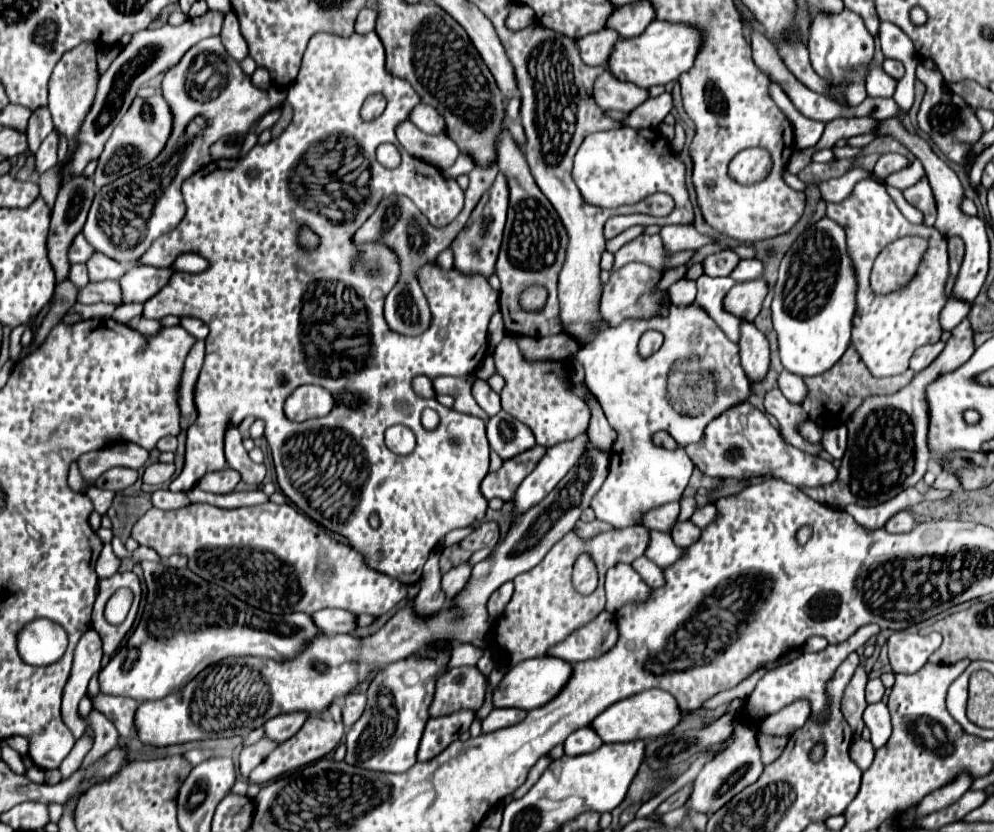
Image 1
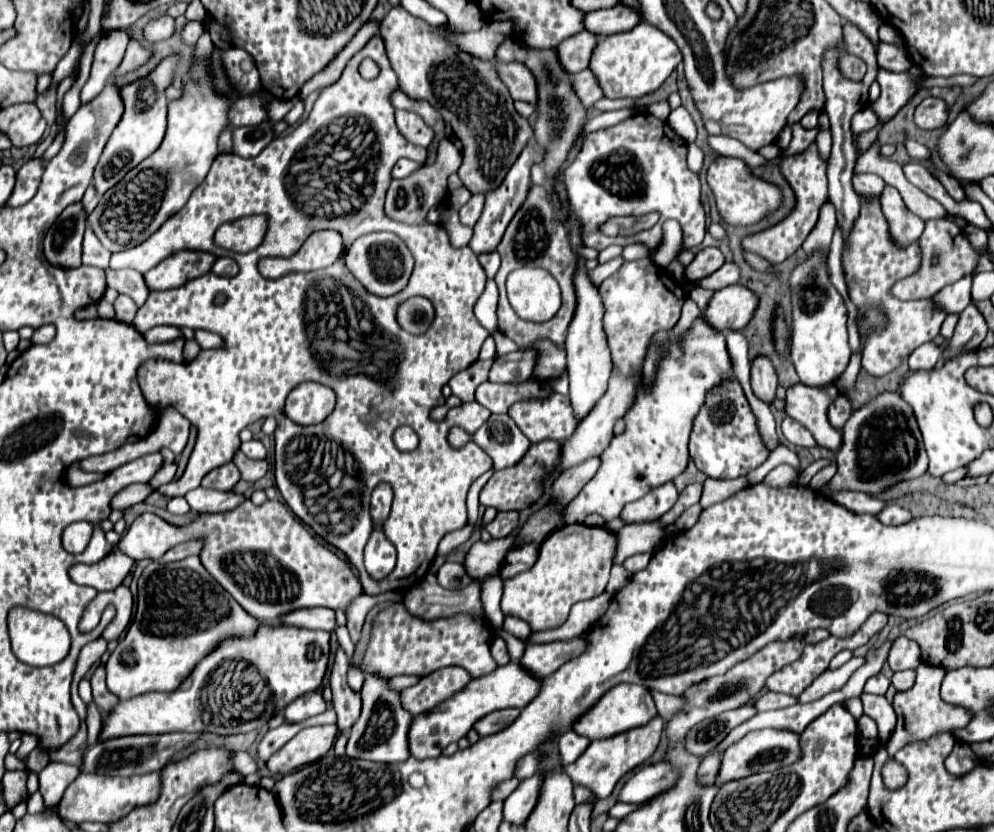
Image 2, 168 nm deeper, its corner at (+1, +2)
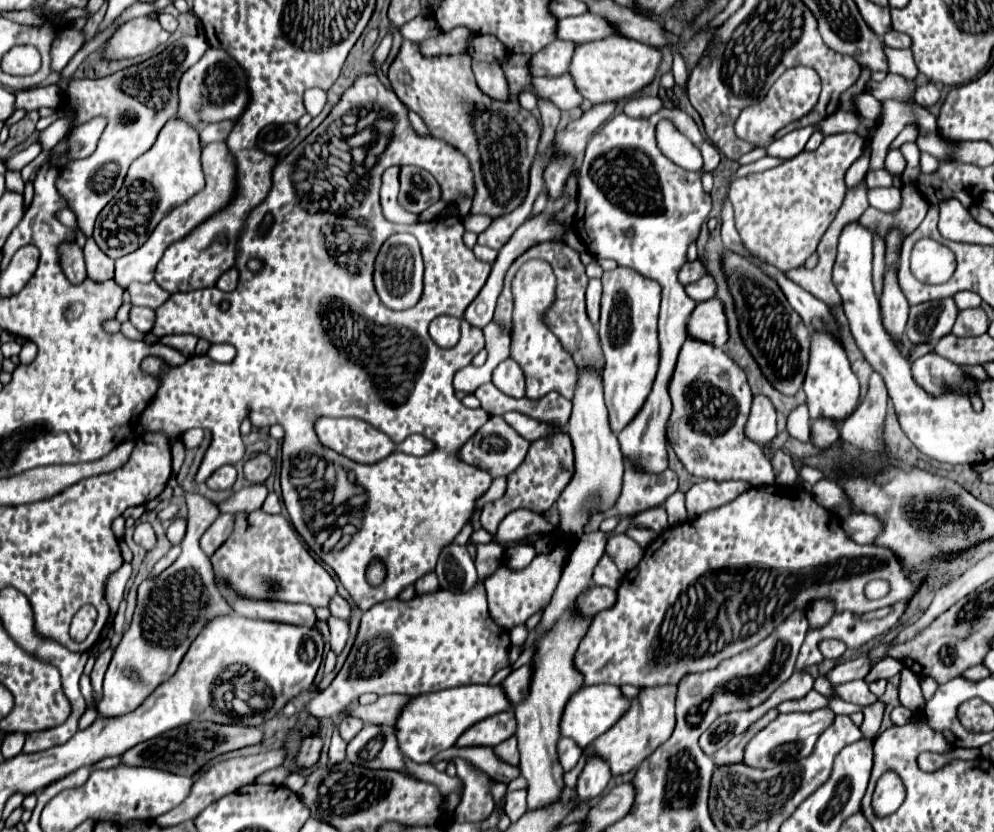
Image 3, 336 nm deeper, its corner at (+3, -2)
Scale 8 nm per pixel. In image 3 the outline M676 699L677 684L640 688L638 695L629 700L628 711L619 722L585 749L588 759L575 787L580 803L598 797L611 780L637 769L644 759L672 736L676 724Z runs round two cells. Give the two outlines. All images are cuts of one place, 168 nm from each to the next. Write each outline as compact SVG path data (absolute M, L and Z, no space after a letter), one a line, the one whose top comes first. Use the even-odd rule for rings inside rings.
M677 684L640 688L636 697L629 700L628 711L622 715L615 726L600 735L585 749L585 753L600 755L609 764L614 778L637 769L644 759L652 755L660 744L665 743L675 729L675 702Z
M597 754L588 756L583 769L575 787L577 800L580 803L598 797L605 791L609 782L615 779L612 776L612 770L609 770L608 762L605 762L604 758Z

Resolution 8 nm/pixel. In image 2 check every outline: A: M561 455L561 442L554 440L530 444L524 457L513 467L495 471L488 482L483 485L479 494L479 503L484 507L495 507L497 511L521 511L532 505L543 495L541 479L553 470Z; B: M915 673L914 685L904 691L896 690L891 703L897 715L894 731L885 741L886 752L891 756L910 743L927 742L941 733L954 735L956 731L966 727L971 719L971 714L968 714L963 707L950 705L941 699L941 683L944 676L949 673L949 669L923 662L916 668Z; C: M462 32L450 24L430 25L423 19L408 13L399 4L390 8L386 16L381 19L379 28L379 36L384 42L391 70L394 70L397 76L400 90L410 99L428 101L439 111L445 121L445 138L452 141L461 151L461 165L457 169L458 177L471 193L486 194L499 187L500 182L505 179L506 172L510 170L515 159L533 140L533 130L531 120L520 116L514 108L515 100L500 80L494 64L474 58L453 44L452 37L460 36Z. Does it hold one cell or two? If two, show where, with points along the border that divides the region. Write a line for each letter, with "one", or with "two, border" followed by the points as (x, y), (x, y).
A: one
B: one
C: one

